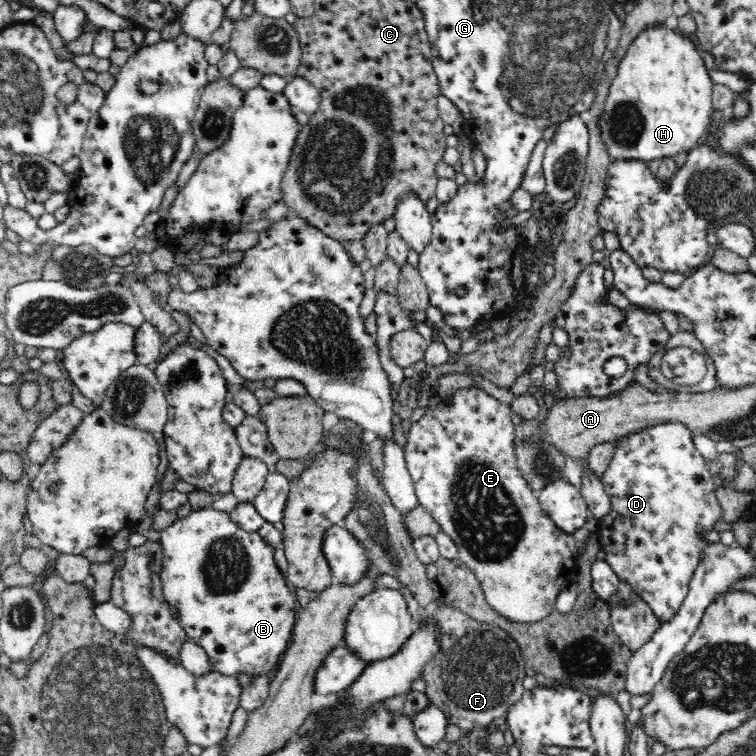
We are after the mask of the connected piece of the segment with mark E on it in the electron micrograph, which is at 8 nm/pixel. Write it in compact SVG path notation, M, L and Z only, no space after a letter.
M477 385L458 389L445 398L437 397L435 403L433 401L431 404L428 404L426 408L415 416L414 421L410 424L407 442L404 444L403 451L405 452L408 472L410 477L412 477L412 483L414 483L418 504L432 515L432 521L436 521L440 525L440 530L448 533L450 539L454 541L458 549L459 559L463 560L477 576L488 604L502 616L508 618L508 620L524 623L536 622L548 616L555 609L558 594L569 584L576 581L575 577L579 574L576 564L579 558L579 544L572 534L568 534L561 528L558 528L558 525L548 515L544 514L544 509L539 508L536 493L522 476L517 465L515 453L515 423L512 422L510 417L513 413L509 403L494 398Z

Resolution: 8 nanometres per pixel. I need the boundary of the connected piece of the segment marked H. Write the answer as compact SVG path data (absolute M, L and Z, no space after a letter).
M654 24L654 26L646 26L644 30L638 32L638 36L632 40L632 44L628 46L622 60L617 66L617 73L609 88L608 96L605 100L604 110L599 118L601 128L601 137L606 143L610 158L624 158L624 160L640 160L648 164L653 158L674 157L683 151L690 151L698 146L705 134L707 133L708 123L714 110L712 109L712 79L708 75L708 69L704 65L704 60L700 57L700 49L690 40L686 33L679 32L678 29L670 29L664 24Z

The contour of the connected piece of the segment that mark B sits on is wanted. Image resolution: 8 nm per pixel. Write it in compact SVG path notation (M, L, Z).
M204 507L199 510L192 511L190 515L184 519L177 519L164 531L159 532L159 542L162 545L163 564L162 570L159 574L163 586L163 595L166 602L169 602L170 607L174 610L174 613L181 624L181 627L186 632L187 638L192 638L194 643L198 643L200 647L204 648L204 651L208 654L211 663L211 669L222 673L222 675L235 677L242 673L253 675L264 675L274 669L278 658L287 652L289 643L293 636L295 614L299 607L296 600L295 592L291 592L287 586L285 578L282 577L276 562L274 562L274 549L262 541L262 537L258 535L258 532L246 532L244 529L240 529L226 512L220 512L212 509L211 507Z

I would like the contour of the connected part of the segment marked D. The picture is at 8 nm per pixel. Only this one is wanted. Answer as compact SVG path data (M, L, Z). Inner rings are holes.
M678 423L652 425L636 434L622 437L613 445L608 468L601 476L610 497L610 512L598 520L596 530L605 561L630 585L630 590L648 604L660 624L668 622L681 607L689 591L696 567L710 542L705 532L714 530L723 508L715 495L719 482L712 476L705 459L694 447L690 429Z

